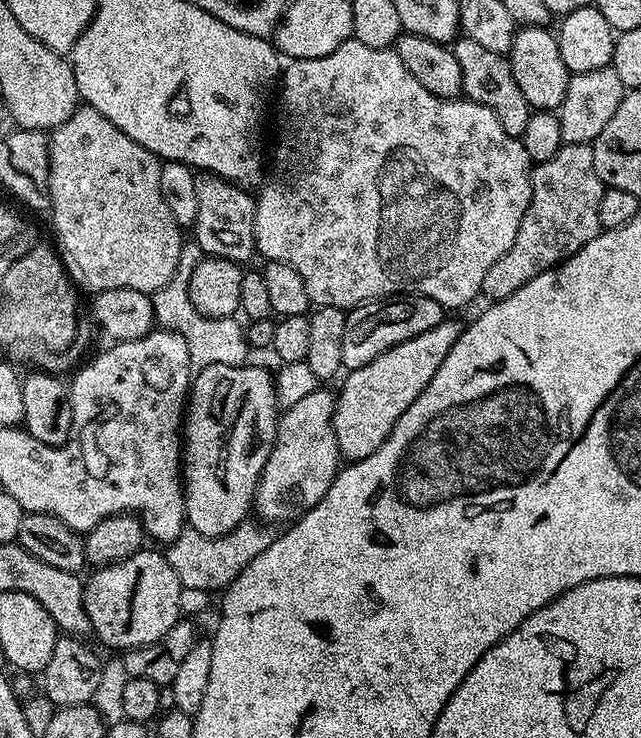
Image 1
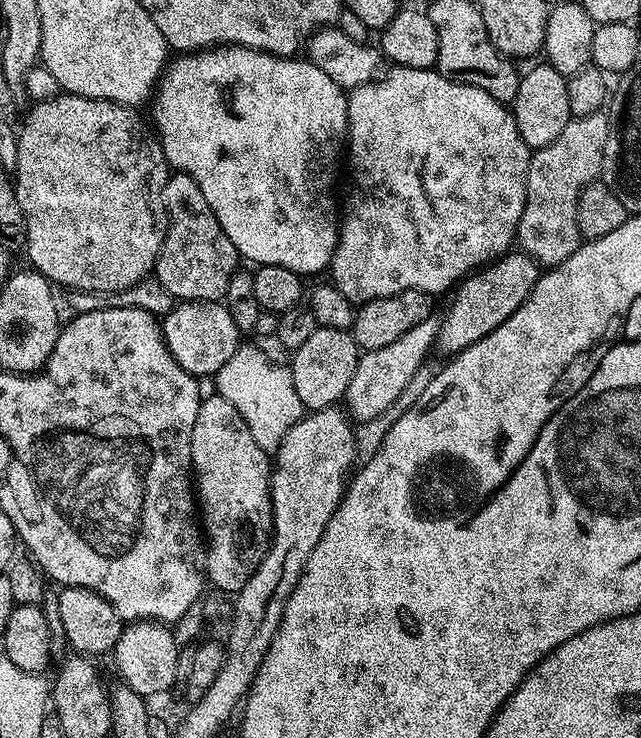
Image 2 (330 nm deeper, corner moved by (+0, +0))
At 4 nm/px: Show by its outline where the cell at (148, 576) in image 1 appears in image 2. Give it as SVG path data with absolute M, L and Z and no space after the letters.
M150 620L129 623L118 638L114 649L116 668L120 671L123 687L134 690L134 694L151 698L177 687L176 663L180 648L171 627Z

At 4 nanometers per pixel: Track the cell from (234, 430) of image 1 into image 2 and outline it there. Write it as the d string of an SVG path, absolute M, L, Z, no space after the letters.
M219 394L200 401L198 418L194 418L194 434L190 434L192 451L192 471L194 488L198 493L198 508L202 513L202 532L206 537L208 570L206 580L209 585L235 594L250 582L254 570L268 553L272 535L272 481L270 479L269 453L254 442L254 434L246 426L242 414L226 402Z

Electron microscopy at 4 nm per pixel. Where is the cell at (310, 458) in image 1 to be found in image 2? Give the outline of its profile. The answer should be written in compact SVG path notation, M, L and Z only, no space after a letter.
M433 314L426 317L418 326L406 330L402 338L389 342L386 346L378 346L360 352L360 360L354 370L354 378L350 378L350 386L346 390L343 403L353 421L376 420L391 404L400 400L400 395L412 384L412 379L420 372L428 351L433 351L436 335L440 329L441 317Z

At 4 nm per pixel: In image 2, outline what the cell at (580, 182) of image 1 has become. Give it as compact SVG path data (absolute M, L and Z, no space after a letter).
M607 111L573 116L550 146L532 152L526 178L526 206L516 227L516 240L519 251L531 256L545 269L566 262L566 258L580 248L582 237L576 217L578 198L584 185L597 183L609 134Z

